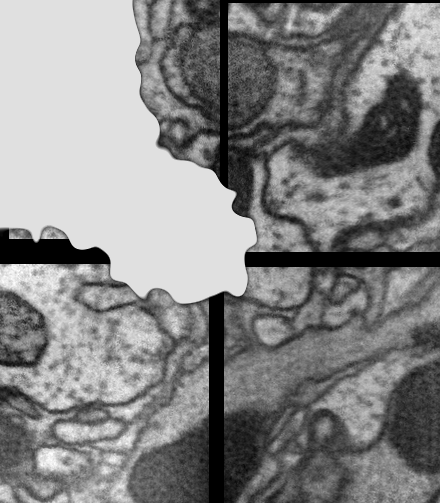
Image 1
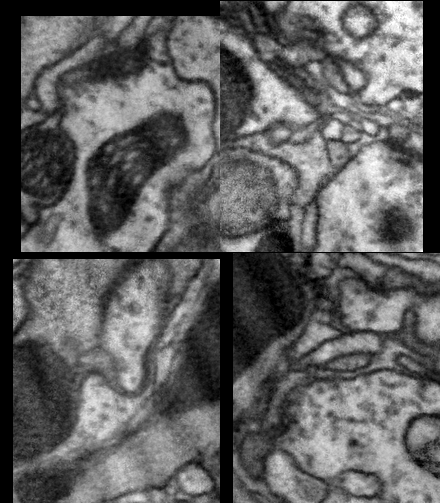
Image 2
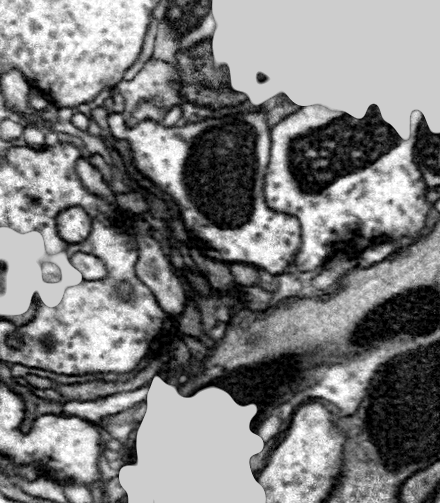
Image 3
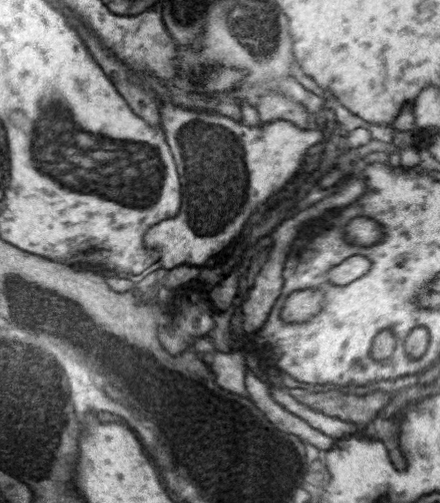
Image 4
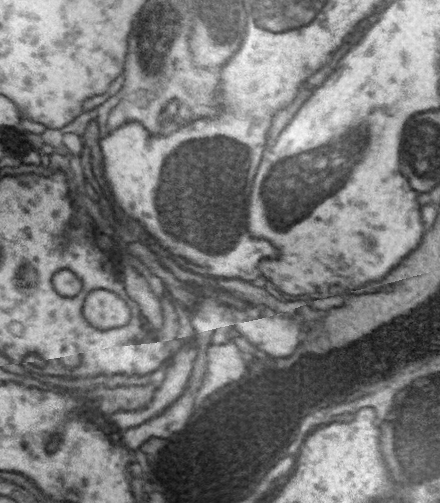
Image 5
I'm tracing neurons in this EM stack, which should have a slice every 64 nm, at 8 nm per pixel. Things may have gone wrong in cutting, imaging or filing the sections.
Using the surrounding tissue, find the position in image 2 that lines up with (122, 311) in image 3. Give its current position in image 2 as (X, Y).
(329, 445)

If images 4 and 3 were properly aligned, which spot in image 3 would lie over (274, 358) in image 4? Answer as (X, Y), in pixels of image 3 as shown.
(152, 343)

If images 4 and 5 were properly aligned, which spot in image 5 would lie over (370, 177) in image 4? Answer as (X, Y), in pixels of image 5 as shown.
(64, 176)

